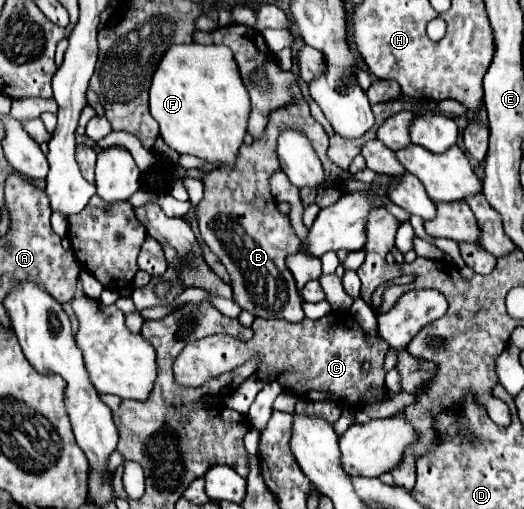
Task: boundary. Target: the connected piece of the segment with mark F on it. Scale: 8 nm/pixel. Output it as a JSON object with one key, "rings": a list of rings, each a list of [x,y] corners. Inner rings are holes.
{"rings":[[[180,43],[168,47],[162,55],[150,85],[150,113],[160,125],[160,135],[164,143],[178,151],[180,155],[196,155],[208,163],[232,165],[236,153],[244,141],[246,121],[248,121],[248,91],[240,79],[232,51],[224,45],[200,45],[200,43]]]}

